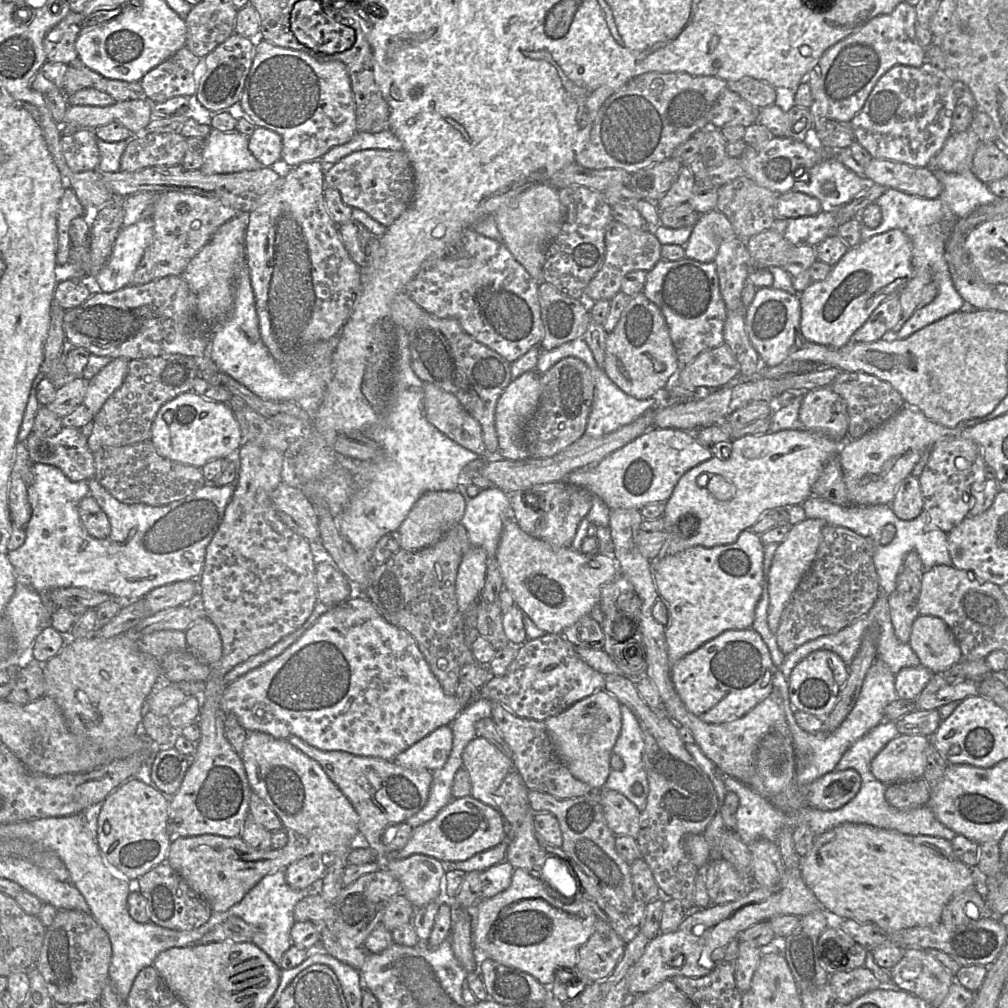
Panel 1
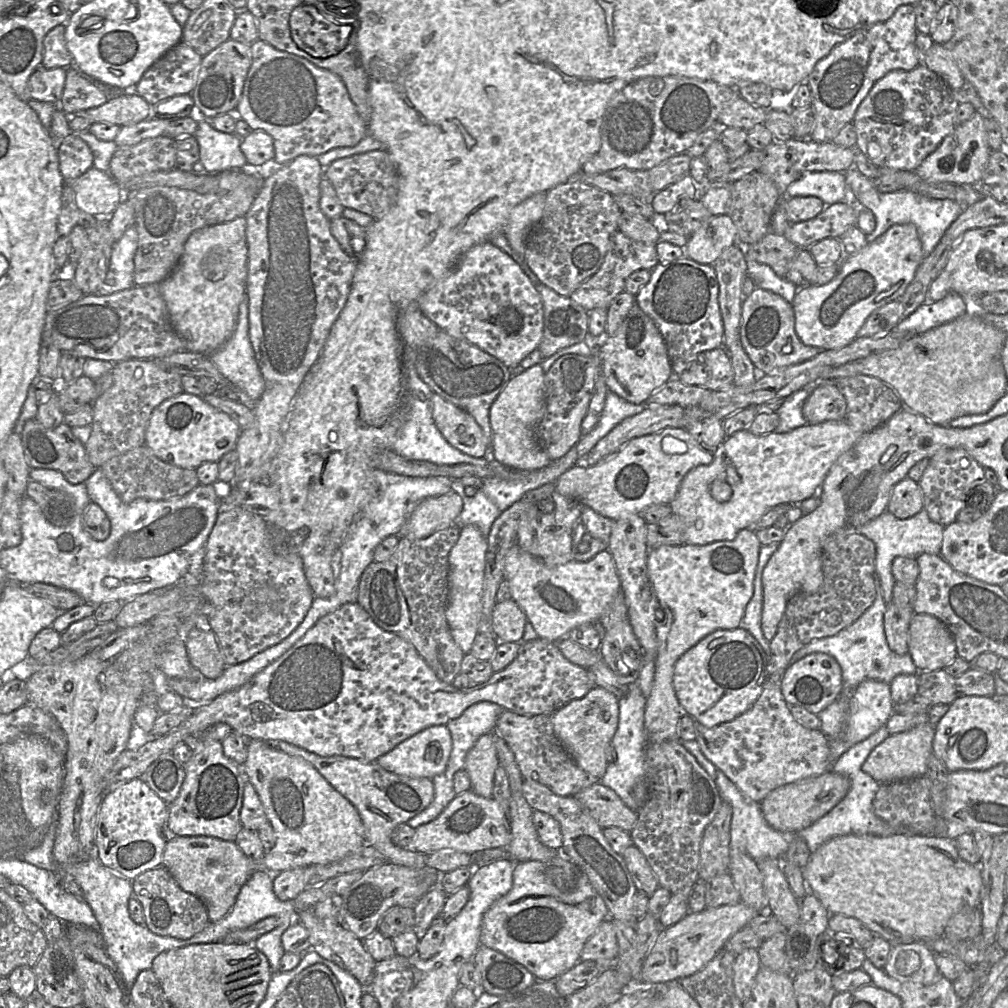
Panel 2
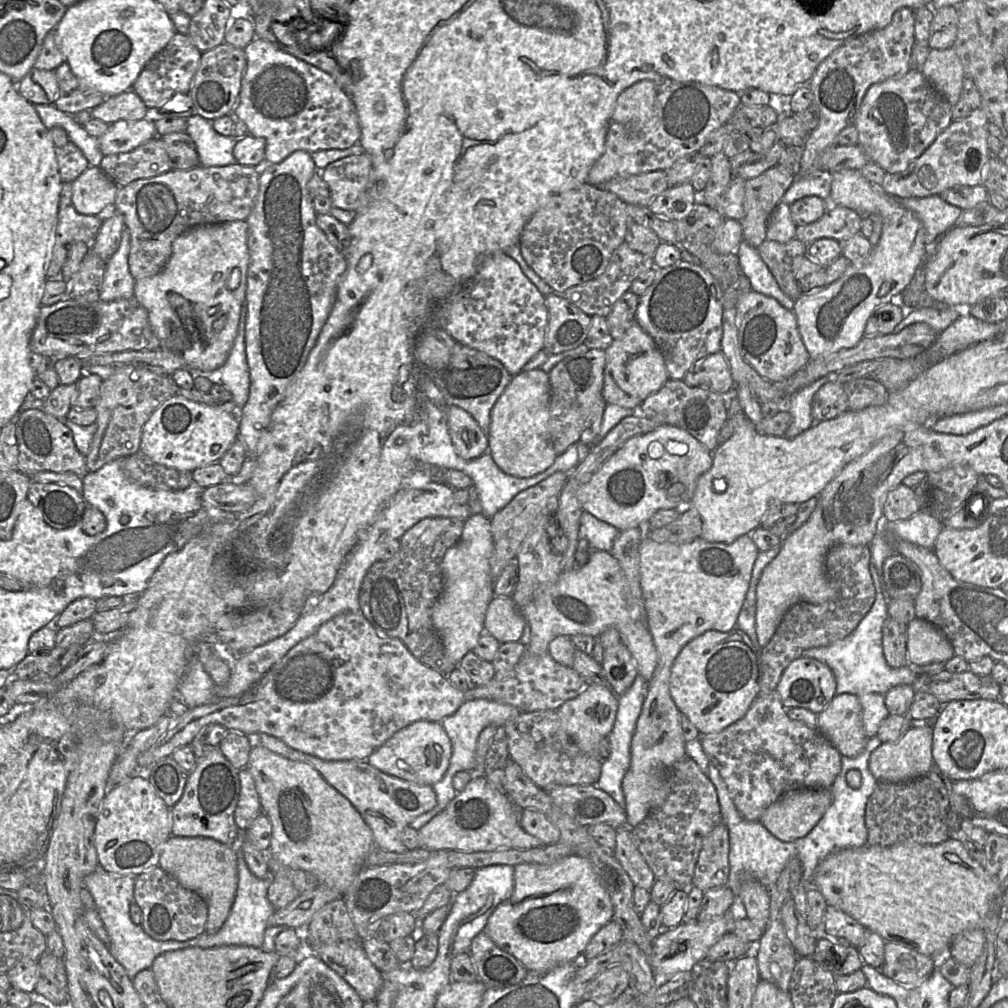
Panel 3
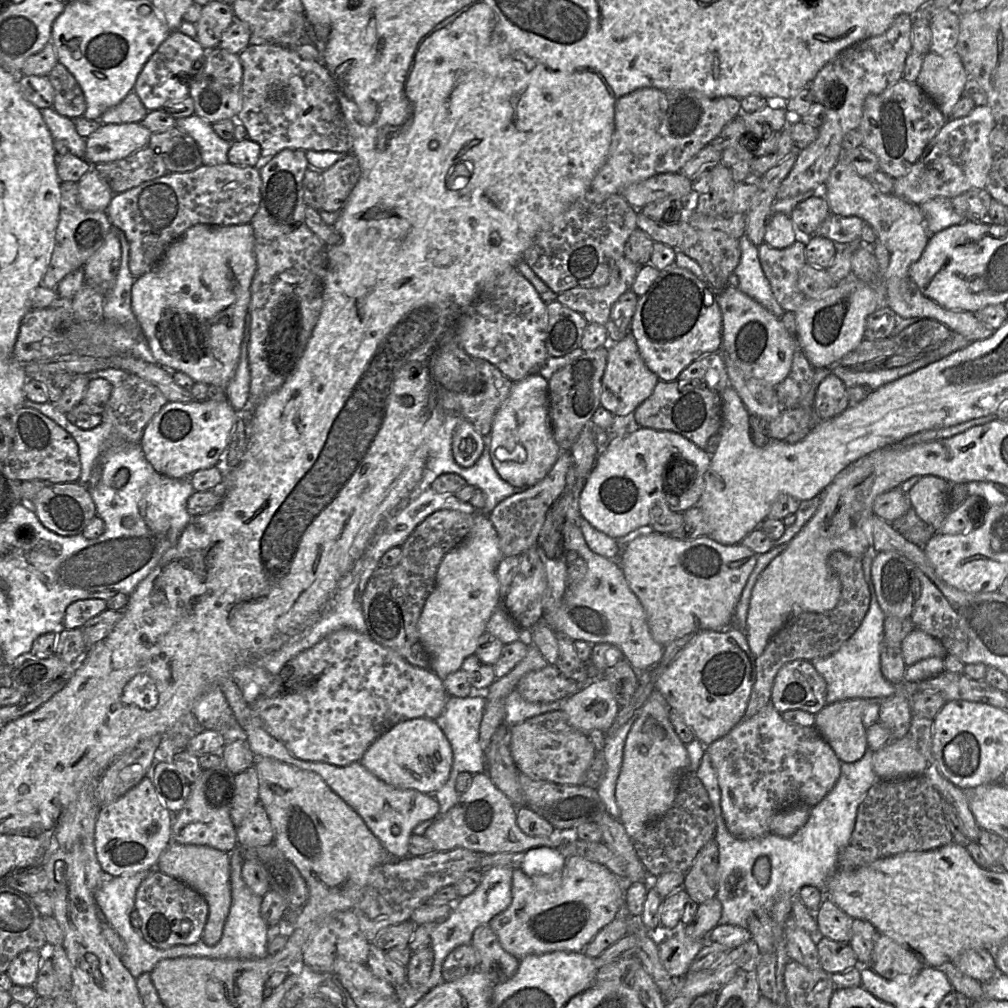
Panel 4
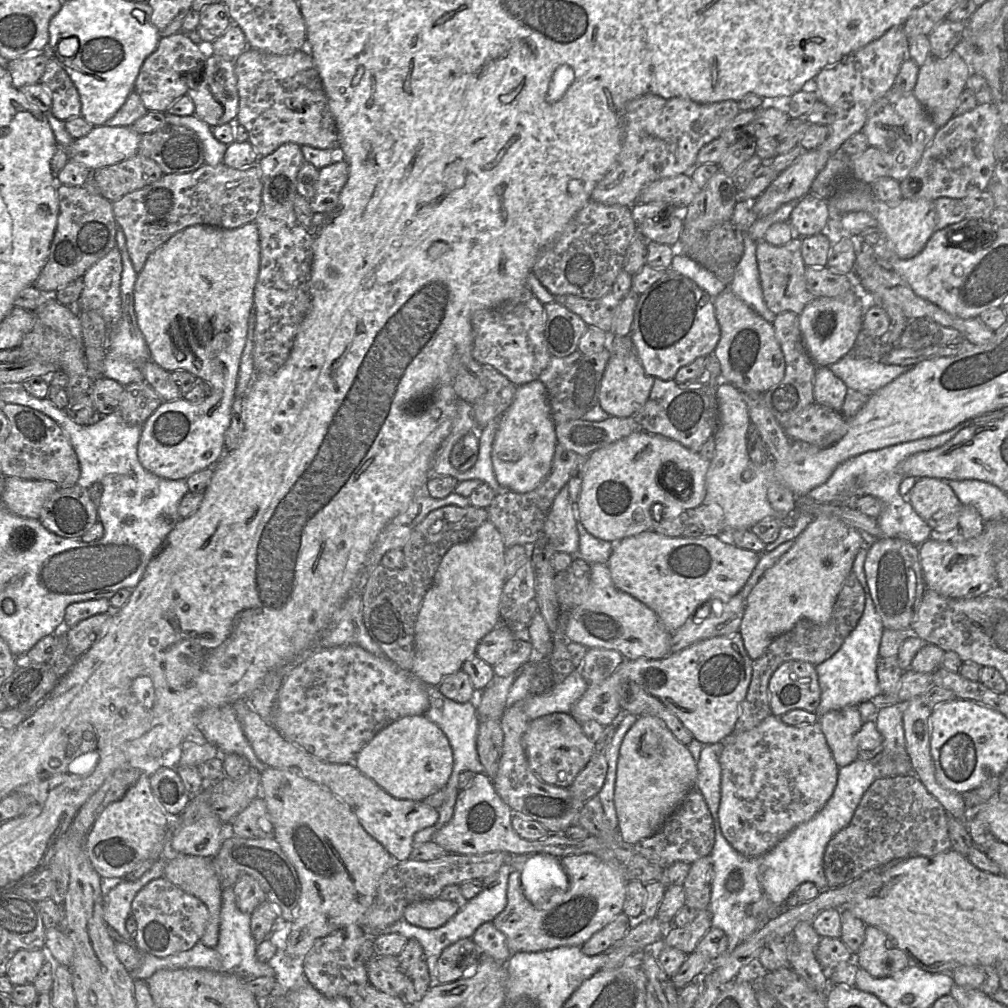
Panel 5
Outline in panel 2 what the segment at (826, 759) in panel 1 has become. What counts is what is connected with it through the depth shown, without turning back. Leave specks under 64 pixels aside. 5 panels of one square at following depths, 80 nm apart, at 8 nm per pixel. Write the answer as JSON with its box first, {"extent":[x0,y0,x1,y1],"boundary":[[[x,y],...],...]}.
{"extent":[828,679,894,764],"boundary":[[[874,679],[863,680],[849,697],[848,718],[842,735],[835,739],[828,739],[832,764],[856,743],[866,739],[884,726],[893,713],[894,703],[891,698],[890,684]]]}

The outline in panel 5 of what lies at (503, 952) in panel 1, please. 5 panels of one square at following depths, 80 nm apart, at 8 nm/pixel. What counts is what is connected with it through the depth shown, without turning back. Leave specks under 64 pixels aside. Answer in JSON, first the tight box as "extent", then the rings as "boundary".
{"extent":[492,853,628,952],"boundary":[[[591,853],[564,856],[560,863],[568,877],[566,890],[553,887],[556,879],[536,880],[530,884],[532,892],[546,895],[545,902],[541,904],[534,904],[527,897],[520,870],[513,870],[509,875],[507,905],[492,922],[505,935],[512,952],[582,947],[593,934],[623,912],[628,881],[618,869]]]}

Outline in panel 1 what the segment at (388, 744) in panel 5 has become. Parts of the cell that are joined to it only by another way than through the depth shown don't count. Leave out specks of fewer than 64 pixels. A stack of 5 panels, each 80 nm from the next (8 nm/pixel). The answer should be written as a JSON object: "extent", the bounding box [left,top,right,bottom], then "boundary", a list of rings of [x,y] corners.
{"extent":[394,725,453,771],"boundary":[[[443,725],[432,731],[405,751],[399,753],[394,762],[401,767],[434,771],[446,763],[453,744],[450,725]]]}

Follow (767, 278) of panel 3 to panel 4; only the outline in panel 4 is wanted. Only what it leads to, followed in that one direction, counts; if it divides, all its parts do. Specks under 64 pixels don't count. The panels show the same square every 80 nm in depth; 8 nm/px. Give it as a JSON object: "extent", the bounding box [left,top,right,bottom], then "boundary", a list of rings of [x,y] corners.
{"extent":[734,234,786,318],"boundary":[[[746,234],[739,239],[741,257],[734,273],[738,277],[738,288],[765,307],[773,315],[781,318],[786,311],[776,301],[768,279],[758,257],[758,247]]]}

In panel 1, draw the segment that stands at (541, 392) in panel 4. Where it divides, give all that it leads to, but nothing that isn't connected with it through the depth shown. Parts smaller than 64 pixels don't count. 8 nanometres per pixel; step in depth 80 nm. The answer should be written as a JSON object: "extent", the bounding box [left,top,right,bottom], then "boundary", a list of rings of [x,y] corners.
{"extent":[495,369,540,460],"boundary":[[[535,369],[511,380],[497,401],[495,428],[498,437],[498,453],[506,460],[523,460],[531,457],[524,442],[524,429],[539,405],[540,376]]]}

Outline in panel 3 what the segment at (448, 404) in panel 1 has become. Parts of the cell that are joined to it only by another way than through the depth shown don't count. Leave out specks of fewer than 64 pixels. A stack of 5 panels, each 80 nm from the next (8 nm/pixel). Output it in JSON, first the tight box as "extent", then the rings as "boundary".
{"extent":[444,405,488,460],"boundary":[[[452,405],[444,408],[455,452],[465,460],[476,459],[488,447],[488,437],[465,410]]]}

